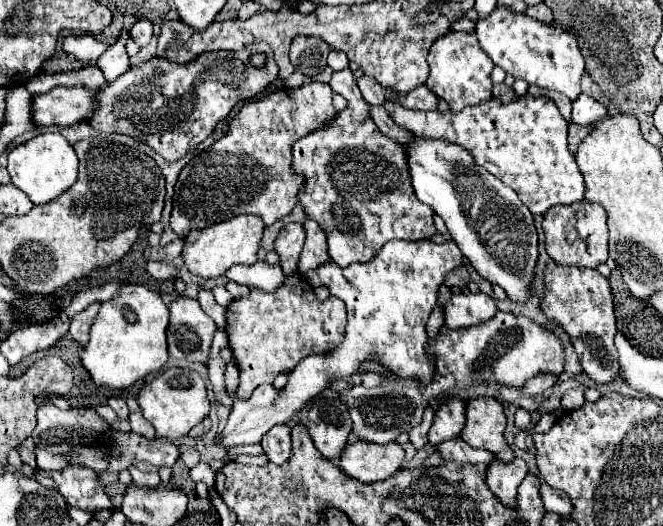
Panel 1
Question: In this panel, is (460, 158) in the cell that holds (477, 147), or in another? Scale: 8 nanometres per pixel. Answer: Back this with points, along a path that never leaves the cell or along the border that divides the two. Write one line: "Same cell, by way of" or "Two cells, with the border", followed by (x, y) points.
Two cells, with the border (427, 137), (428, 139), (443, 139), (463, 147), (473, 157), (476, 165), (485, 167), (488, 173), (491, 173), (500, 180)

